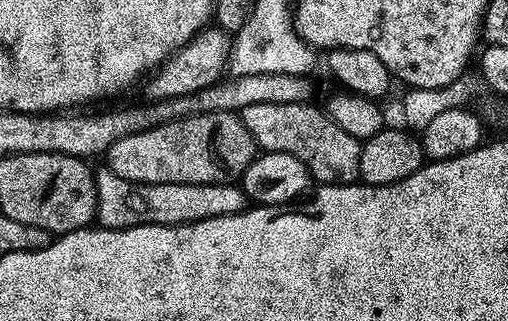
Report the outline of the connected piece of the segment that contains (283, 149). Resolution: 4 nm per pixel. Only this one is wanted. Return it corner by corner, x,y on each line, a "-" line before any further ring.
257,102
257,106
245,106
241,119
245,130
255,139
256,145
265,152
293,154
311,172
312,181
324,184
354,184
359,180
359,150
361,142
353,138
353,134
345,134
337,122
327,117
322,107
314,108
314,103
306,104
274,104
273,102

